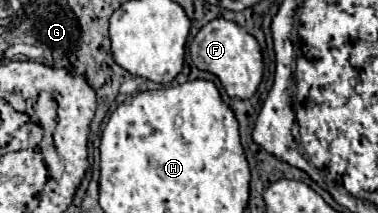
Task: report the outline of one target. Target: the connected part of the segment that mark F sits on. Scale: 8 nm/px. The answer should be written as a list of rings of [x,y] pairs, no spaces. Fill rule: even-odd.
[[[213,19],[195,35],[191,47],[191,59],[197,69],[209,71],[219,77],[225,93],[233,99],[249,99],[257,91],[263,77],[261,47],[245,29],[227,19]]]

